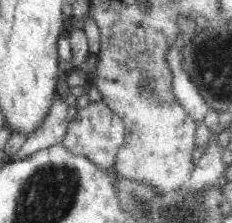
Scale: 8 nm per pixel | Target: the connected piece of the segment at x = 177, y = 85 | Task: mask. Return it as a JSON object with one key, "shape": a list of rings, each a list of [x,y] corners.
{"shape":[[[174,61],[174,69],[170,69],[173,73],[173,94],[178,100],[178,103],[192,116],[192,119],[196,122],[201,122],[204,119],[204,115],[208,113],[209,105],[205,102],[200,95],[198,88],[195,87],[190,76],[182,68],[182,61]]]}

